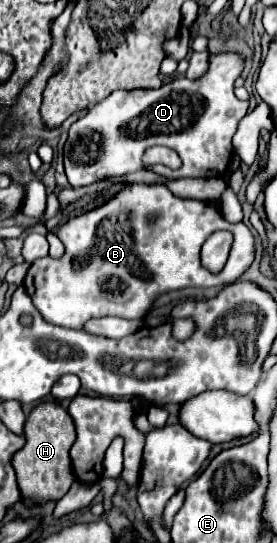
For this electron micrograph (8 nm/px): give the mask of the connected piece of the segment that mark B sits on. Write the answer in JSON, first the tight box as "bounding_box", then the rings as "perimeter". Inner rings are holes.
{"bounding_box":[23,184,253,330],"perimeter":[[[127,184],[125,190],[121,190],[119,194],[115,194],[115,196],[113,196],[111,200],[107,200],[103,206],[99,206],[99,208],[95,208],[95,210],[91,210],[91,212],[85,212],[85,214],[81,214],[81,216],[69,218],[65,224],[61,224],[61,226],[57,228],[57,236],[59,236],[59,240],[63,240],[63,244],[65,244],[65,256],[63,256],[61,260],[53,260],[53,258],[49,258],[49,256],[35,260],[35,262],[31,264],[31,268],[29,268],[29,272],[27,272],[23,284],[24,287],[27,288],[27,294],[31,300],[33,300],[33,304],[37,306],[37,310],[39,310],[49,322],[53,322],[53,324],[57,324],[57,326],[65,326],[65,328],[75,328],[75,330],[83,328],[83,324],[85,324],[87,320],[91,320],[91,318],[101,318],[101,316],[121,316],[121,318],[129,318],[129,320],[131,320],[131,318],[143,320],[143,318],[147,316],[149,308],[153,306],[153,302],[155,302],[163,292],[173,292],[173,290],[177,290],[177,288],[189,288],[189,286],[211,288],[211,286],[219,286],[219,284],[231,284],[231,282],[235,282],[235,280],[249,268],[249,264],[253,262],[253,236],[251,236],[251,232],[249,232],[249,228],[247,228],[245,224],[229,224],[229,222],[221,216],[219,208],[213,206],[211,202],[199,202],[199,200],[177,198],[175,194],[171,194],[171,192],[169,192],[165,186],[161,186],[161,184]],[[151,214],[155,216],[153,222],[149,222],[149,216],[151,216]],[[217,230],[229,230],[229,232],[233,234],[233,244],[231,244],[229,260],[227,260],[227,264],[223,266],[223,270],[221,270],[219,274],[211,274],[207,268],[201,266],[201,262],[199,262],[199,250],[201,250],[201,244],[207,240],[207,236],[211,236],[211,234],[217,232]]]}

